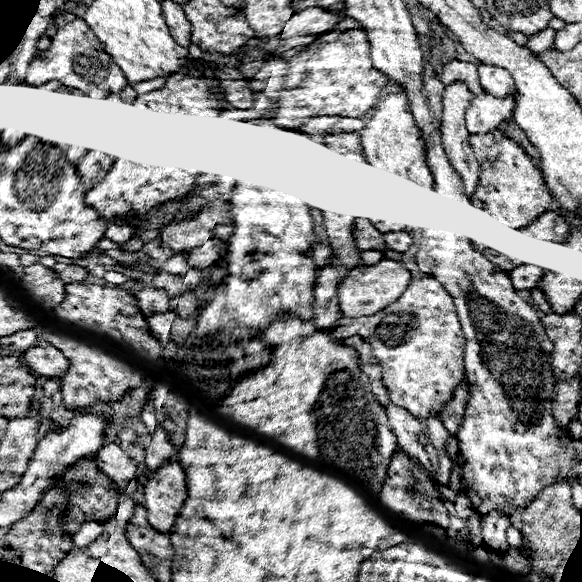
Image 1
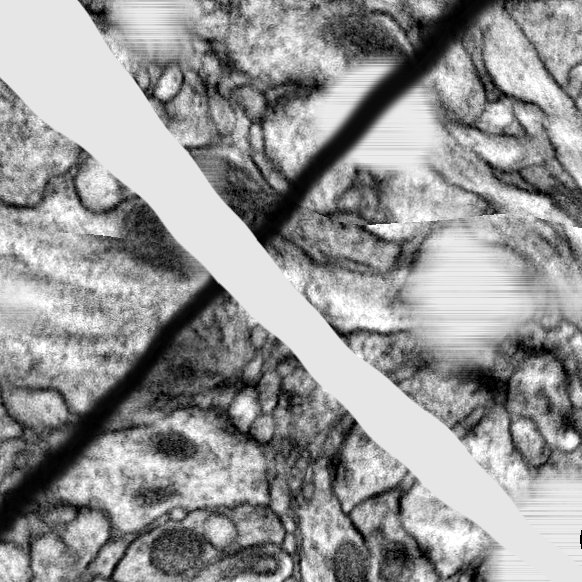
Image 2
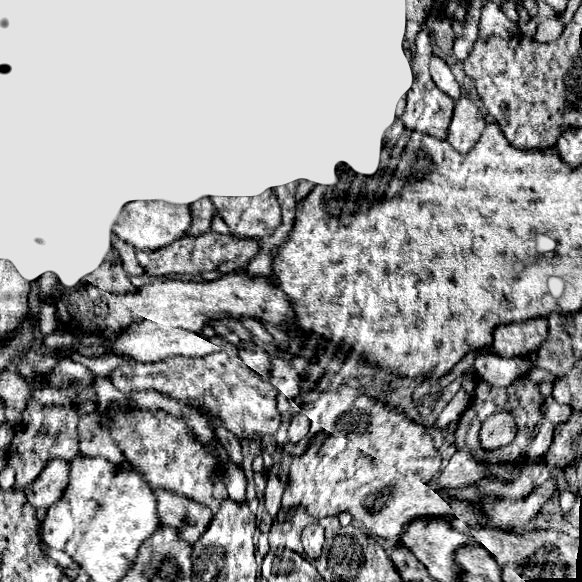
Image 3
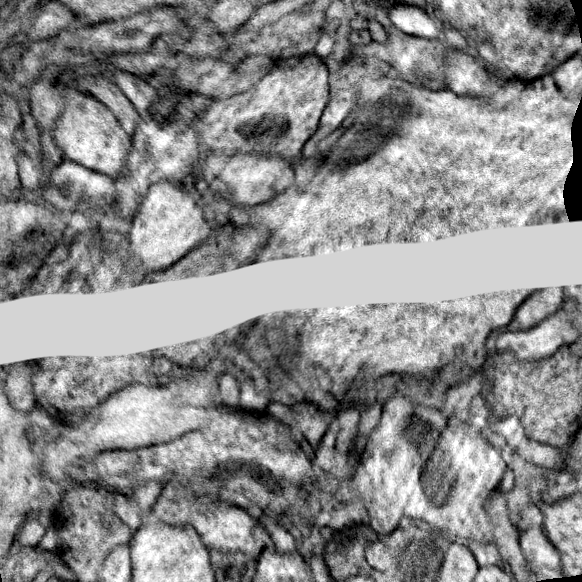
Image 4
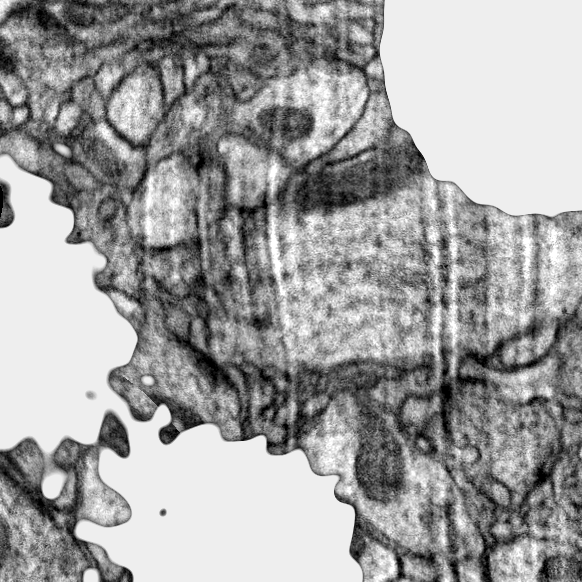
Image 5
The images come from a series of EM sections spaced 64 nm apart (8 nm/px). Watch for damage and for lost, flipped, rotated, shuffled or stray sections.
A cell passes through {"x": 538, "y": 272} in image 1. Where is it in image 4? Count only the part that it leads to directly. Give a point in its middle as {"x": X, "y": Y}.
{"x": 137, "y": 89}

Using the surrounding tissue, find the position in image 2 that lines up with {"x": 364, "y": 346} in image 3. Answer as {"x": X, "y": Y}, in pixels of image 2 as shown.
{"x": 166, "y": 364}

